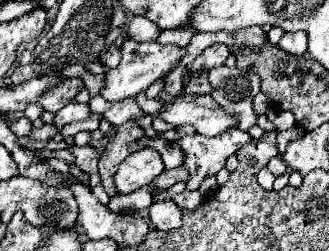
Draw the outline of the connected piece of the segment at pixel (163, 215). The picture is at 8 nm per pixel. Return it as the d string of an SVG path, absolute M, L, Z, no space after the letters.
M157 201L149 207L149 219L155 225L155 229L171 231L181 227L181 209L175 201Z

